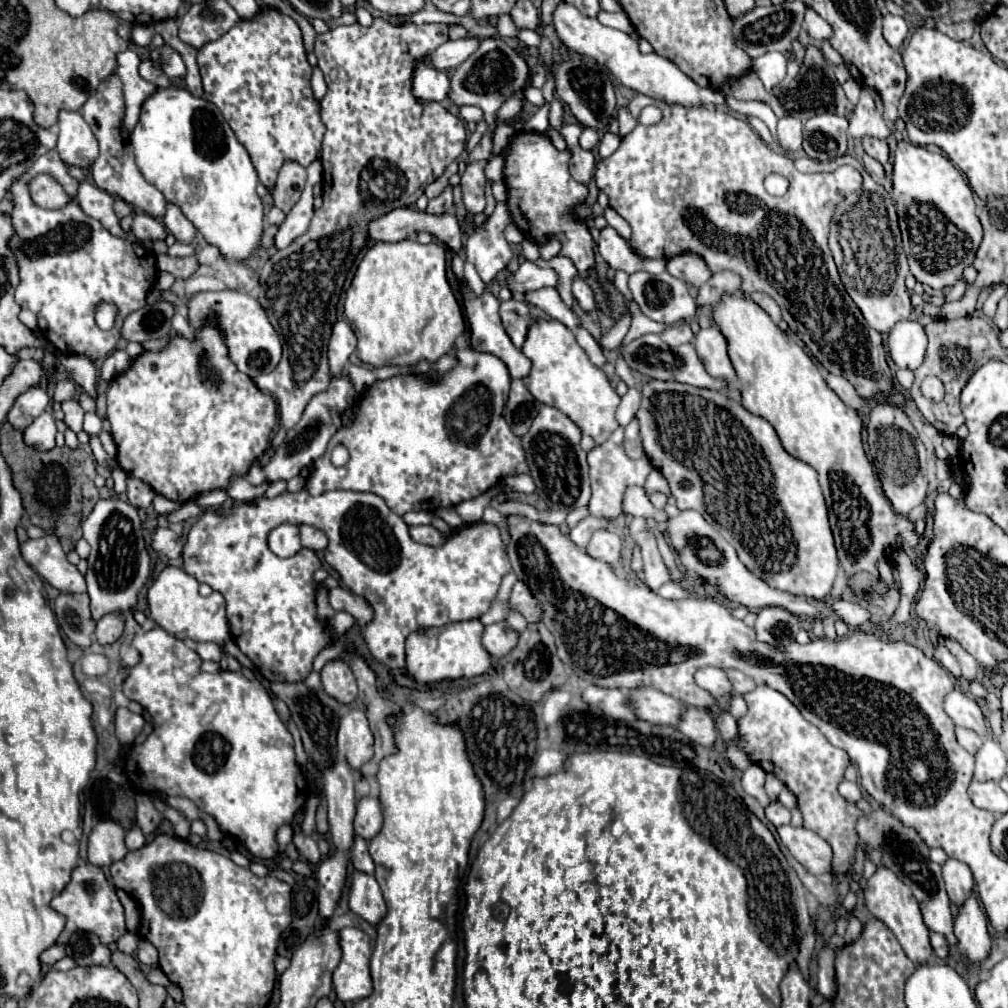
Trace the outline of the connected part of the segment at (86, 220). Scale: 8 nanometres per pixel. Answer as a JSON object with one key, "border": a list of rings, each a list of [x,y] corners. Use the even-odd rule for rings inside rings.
{"border":[[[55,149],[41,155],[31,169],[11,185],[9,193],[13,209],[7,215],[15,233],[9,241],[9,249],[15,253],[21,279],[15,291],[15,301],[37,315],[41,333],[59,353],[89,353],[93,359],[103,361],[117,349],[125,317],[147,305],[147,293],[153,287],[157,269],[145,249],[111,235],[97,219],[85,215],[75,199],[77,189],[79,181],[69,175],[67,165]],[[35,173],[51,173],[57,177],[63,189],[71,195],[67,207],[47,211],[31,201],[27,183]],[[101,299],[113,301],[119,309],[111,331],[99,331],[93,319],[95,303]]]}

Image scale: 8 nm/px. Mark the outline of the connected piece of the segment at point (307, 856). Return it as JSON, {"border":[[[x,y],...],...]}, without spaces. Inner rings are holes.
{"border":[[[299,831],[299,833],[295,833],[293,843],[295,843],[297,851],[303,855],[305,861],[309,861],[309,863],[313,863],[313,865],[317,865],[317,863],[321,861],[319,847],[317,847],[317,841],[315,841],[313,837],[309,837],[309,835],[305,835],[305,833]]]}

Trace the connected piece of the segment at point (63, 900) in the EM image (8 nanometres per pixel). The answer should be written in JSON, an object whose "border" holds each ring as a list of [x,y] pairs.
{"border":[[[83,863],[73,869],[71,881],[57,897],[53,897],[51,909],[55,909],[57,913],[61,913],[67,919],[63,933],[57,937],[57,945],[67,945],[71,933],[79,933],[79,931],[95,933],[95,937],[99,937],[99,941],[103,941],[103,945],[109,945],[109,943],[115,943],[127,931],[123,905],[121,905],[117,893],[109,887],[101,867],[95,867],[91,863]]]}

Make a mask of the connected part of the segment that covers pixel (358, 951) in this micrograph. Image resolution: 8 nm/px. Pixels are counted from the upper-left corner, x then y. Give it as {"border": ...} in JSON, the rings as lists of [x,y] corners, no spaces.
{"border":[[[357,927],[341,929],[343,957],[333,973],[333,987],[341,1001],[357,1001],[371,995],[369,935]]]}

